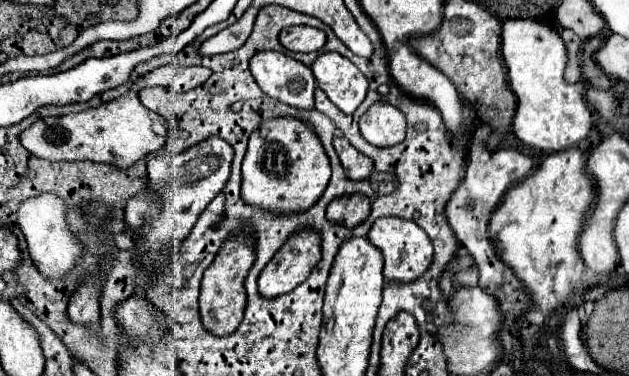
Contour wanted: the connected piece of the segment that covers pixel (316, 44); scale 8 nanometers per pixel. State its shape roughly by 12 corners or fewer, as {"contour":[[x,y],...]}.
{"contour":[[287,27],[279,33],[285,49],[319,51],[325,33],[315,27]]}

